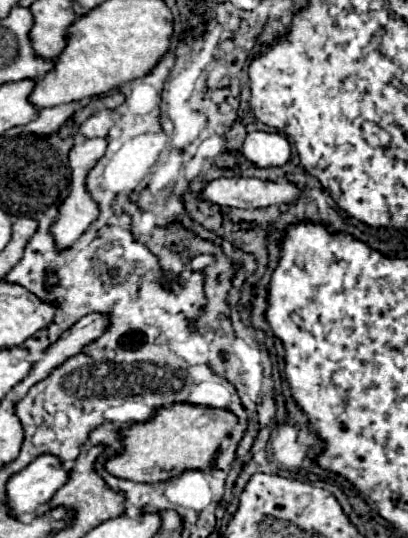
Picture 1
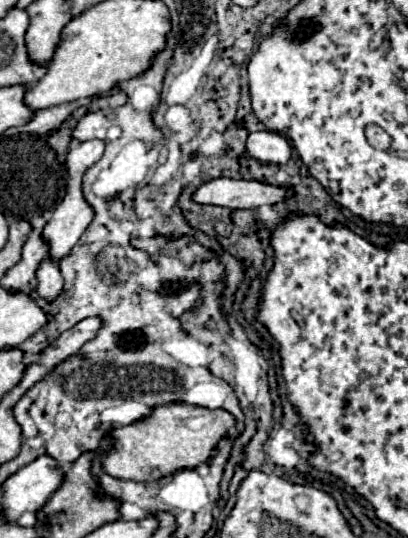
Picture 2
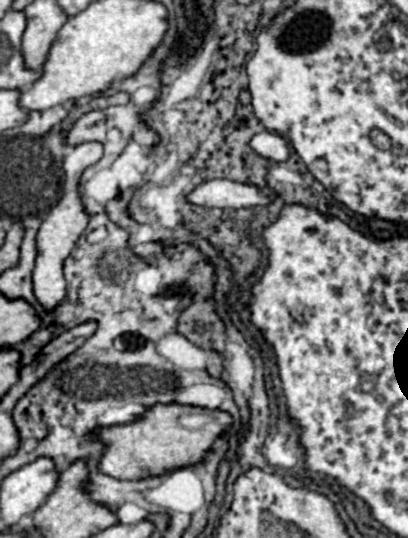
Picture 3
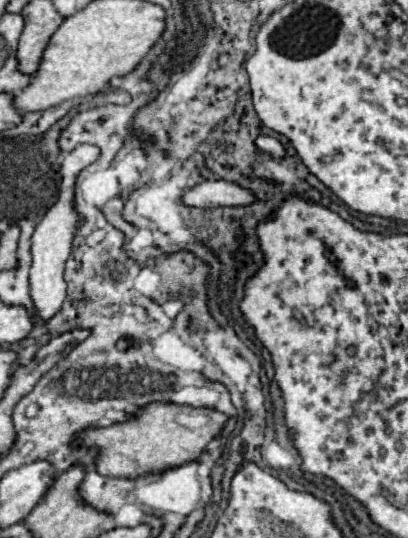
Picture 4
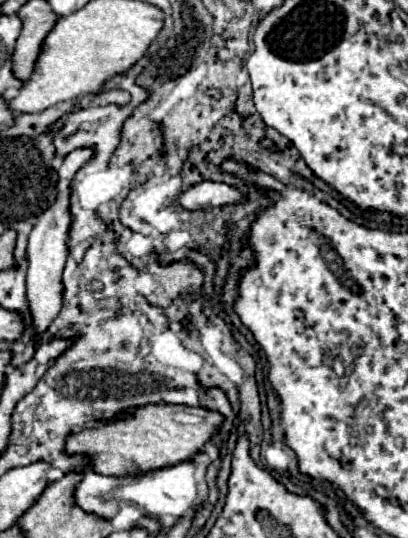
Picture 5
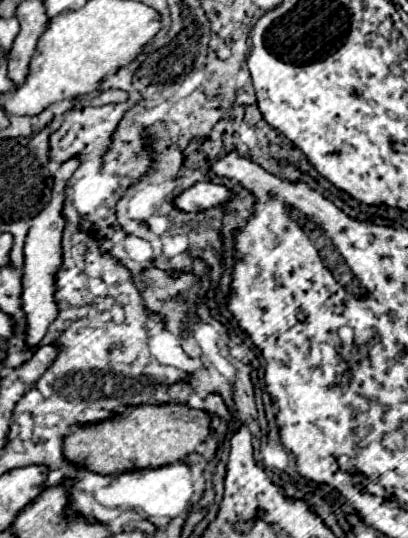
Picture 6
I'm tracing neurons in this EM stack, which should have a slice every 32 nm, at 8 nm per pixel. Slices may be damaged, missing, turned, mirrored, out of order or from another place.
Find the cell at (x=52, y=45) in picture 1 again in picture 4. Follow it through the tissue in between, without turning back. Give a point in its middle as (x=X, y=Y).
(x=41, y=20)

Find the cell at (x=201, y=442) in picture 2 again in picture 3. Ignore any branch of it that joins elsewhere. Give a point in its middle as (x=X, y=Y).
(x=167, y=438)

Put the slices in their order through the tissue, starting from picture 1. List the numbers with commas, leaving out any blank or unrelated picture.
1, 2, 3, 4, 5, 6

